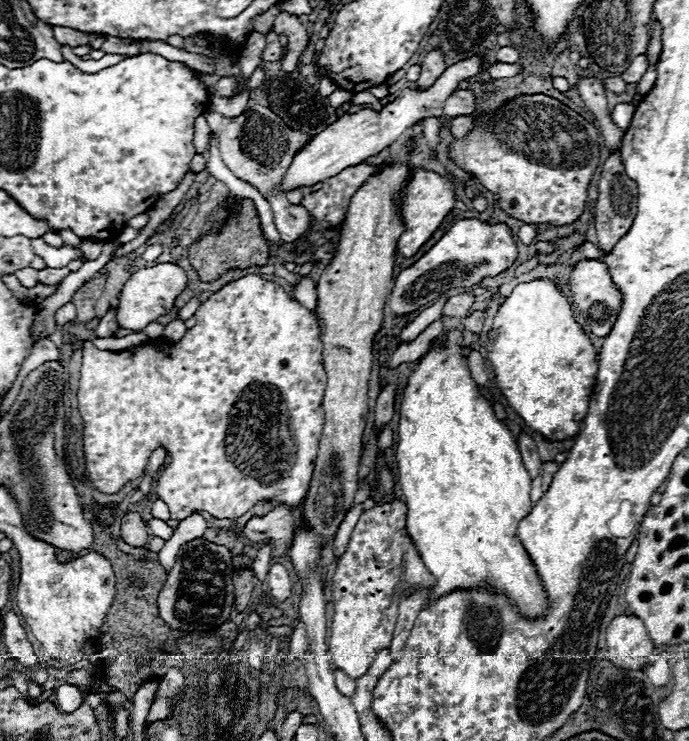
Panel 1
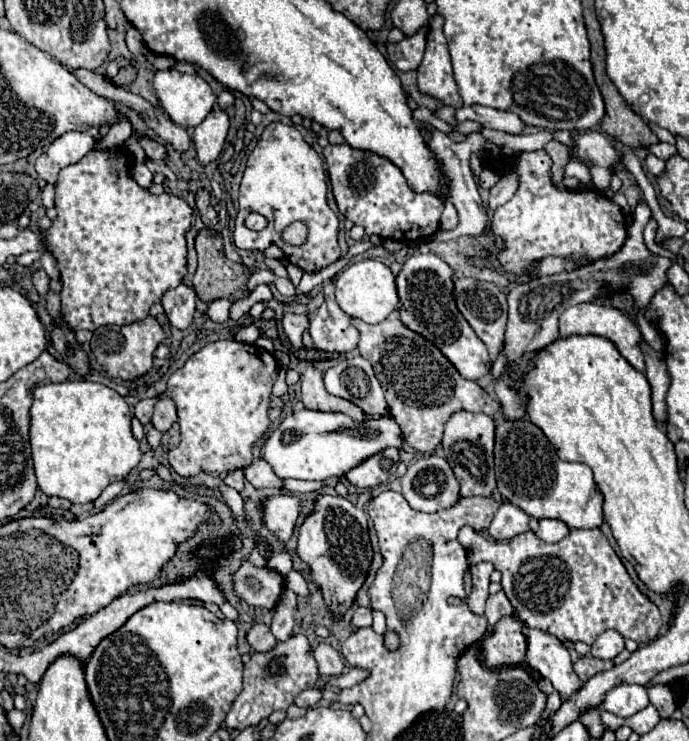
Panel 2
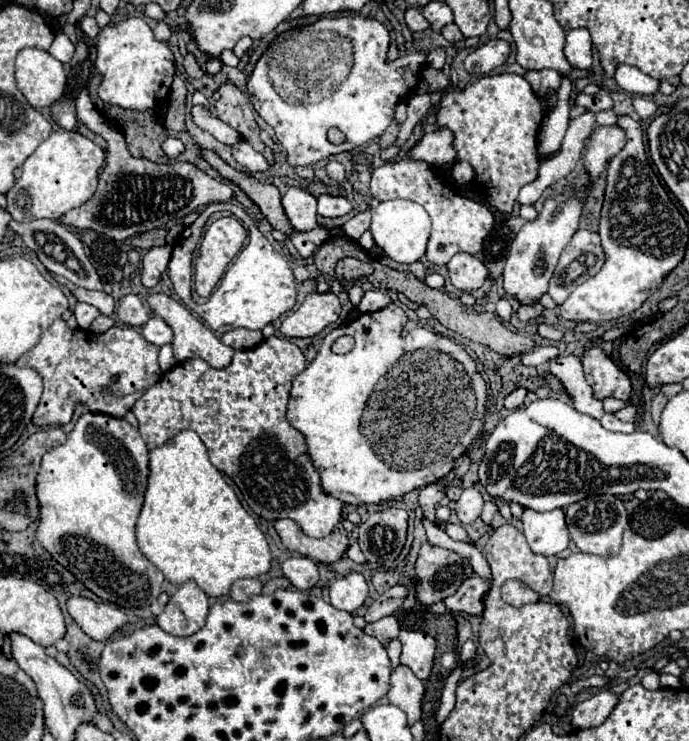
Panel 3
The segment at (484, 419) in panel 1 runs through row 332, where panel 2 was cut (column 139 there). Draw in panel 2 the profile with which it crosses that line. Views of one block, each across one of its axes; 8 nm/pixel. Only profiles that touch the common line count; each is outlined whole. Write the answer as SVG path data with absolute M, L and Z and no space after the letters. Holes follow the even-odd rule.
M84 378L66 380L60 384L40 384L34 390L34 404L30 410L30 444L32 444L32 460L38 478L38 486L46 496L60 496L70 500L72 504L94 502L102 490L126 478L132 468L138 466L142 452L138 440L130 428L130 408L126 400L112 388L90 382Z

